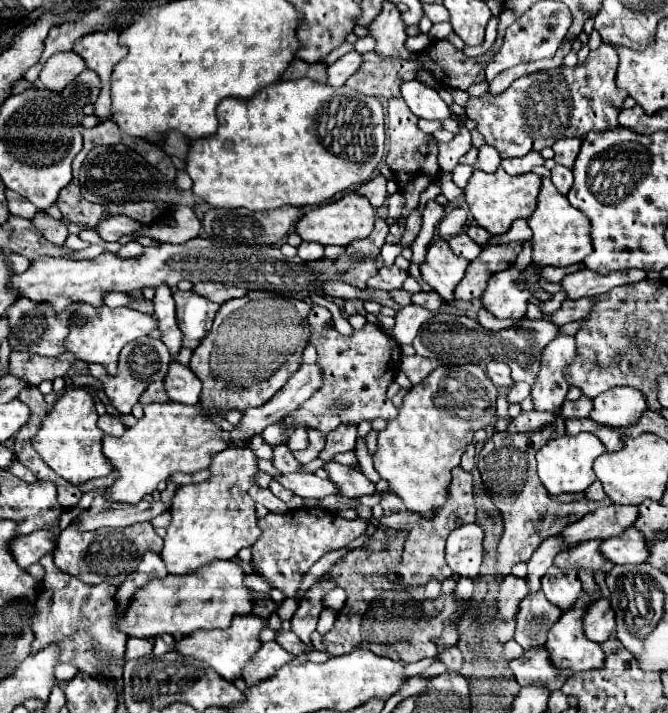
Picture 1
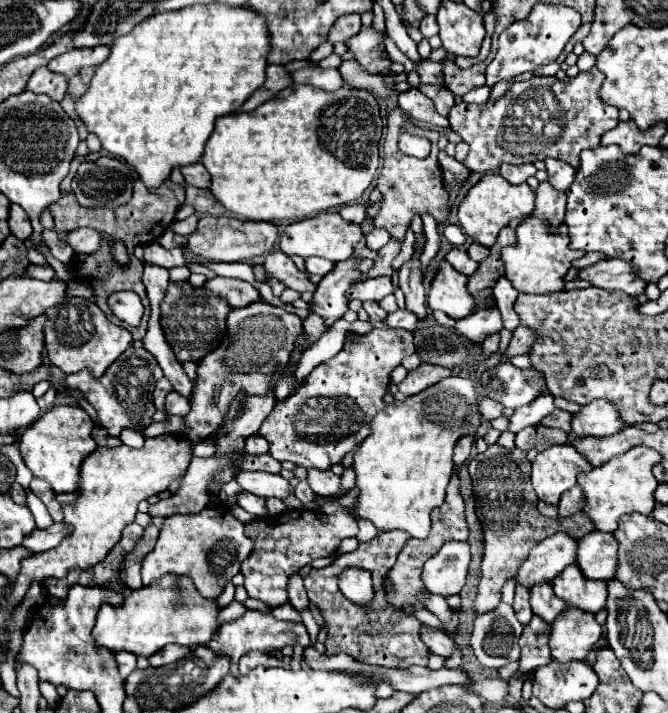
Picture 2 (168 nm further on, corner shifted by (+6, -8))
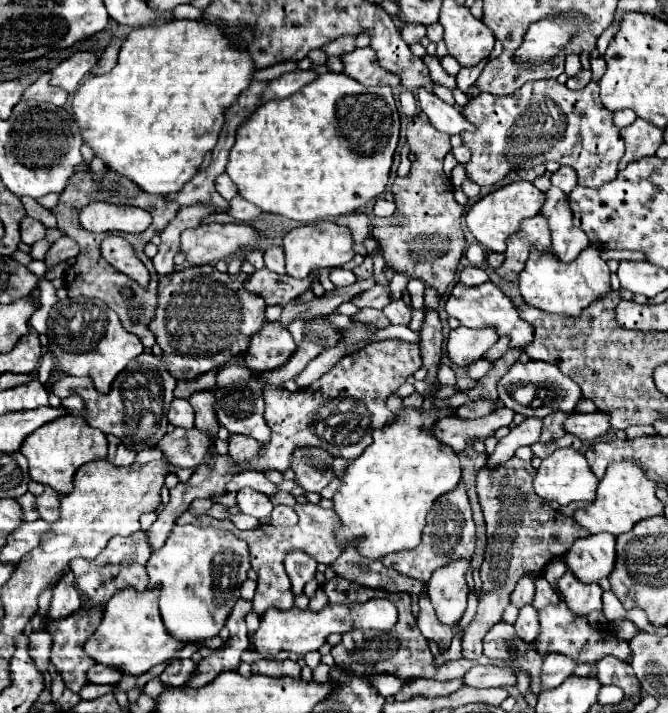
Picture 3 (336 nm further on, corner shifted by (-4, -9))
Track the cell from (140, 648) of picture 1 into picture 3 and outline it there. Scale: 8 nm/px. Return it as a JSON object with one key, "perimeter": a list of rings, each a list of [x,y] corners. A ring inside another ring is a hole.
{"perimeter":[[[92,665],[88,671],[86,671],[86,677],[90,683],[106,683],[106,685],[114,685],[122,679],[120,673],[116,673],[114,669],[108,669],[108,667],[102,667],[102,665]]]}

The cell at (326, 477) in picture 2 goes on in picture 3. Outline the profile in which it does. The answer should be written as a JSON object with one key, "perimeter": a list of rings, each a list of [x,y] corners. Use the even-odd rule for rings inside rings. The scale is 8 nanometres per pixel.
{"perimeter":[[[298,447],[294,451],[290,469],[296,473],[294,481],[304,491],[316,491],[316,493],[320,493],[334,479],[332,467],[328,467],[328,469],[316,469],[316,467],[308,465],[308,461],[322,461],[322,459],[332,459],[332,455],[326,449],[322,449],[322,447]]]}

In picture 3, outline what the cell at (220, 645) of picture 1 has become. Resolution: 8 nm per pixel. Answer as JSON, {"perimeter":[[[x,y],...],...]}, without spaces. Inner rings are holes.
{"perimeter":[[[370,599],[366,603],[352,603],[352,605],[326,605],[322,611],[312,609],[268,609],[260,619],[260,629],[254,635],[256,653],[260,655],[276,655],[280,651],[290,651],[296,655],[306,655],[308,651],[318,651],[324,645],[326,637],[332,633],[348,633],[352,629],[376,629],[376,631],[390,631],[396,625],[398,611],[396,605],[388,599]]]}

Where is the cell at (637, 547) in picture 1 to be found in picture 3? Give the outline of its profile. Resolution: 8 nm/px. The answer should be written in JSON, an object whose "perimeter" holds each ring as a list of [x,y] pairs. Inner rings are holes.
{"perimeter":[[[596,533],[588,535],[580,541],[574,541],[572,549],[564,555],[564,561],[568,563],[568,569],[578,577],[582,583],[596,583],[612,571],[612,565],[616,561],[614,551],[616,537],[608,533]]]}

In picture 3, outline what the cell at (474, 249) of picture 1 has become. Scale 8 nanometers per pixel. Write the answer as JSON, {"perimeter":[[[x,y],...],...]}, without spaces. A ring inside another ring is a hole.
{"perimeter":[[[466,267],[462,273],[460,273],[460,283],[462,285],[468,285],[468,287],[474,287],[474,285],[482,285],[482,283],[486,283],[486,281],[490,281],[490,277],[488,277],[488,273],[484,271],[484,269],[480,269],[480,267]]]}

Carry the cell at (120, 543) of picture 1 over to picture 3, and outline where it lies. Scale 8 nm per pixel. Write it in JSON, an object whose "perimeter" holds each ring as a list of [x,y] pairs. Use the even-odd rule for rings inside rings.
{"perimeter":[[[60,581],[54,587],[54,597],[52,597],[52,603],[46,615],[48,619],[62,619],[62,617],[76,613],[80,607],[82,607],[82,601],[80,601],[80,593],[76,585]]]}

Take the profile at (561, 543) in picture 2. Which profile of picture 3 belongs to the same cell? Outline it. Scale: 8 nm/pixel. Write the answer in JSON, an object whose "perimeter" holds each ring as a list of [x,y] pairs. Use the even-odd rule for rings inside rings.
{"perimeter":[[[524,577],[524,581],[518,581],[514,593],[512,593],[512,605],[522,609],[524,605],[530,605],[534,599],[534,589],[532,589],[532,579],[536,577]]]}

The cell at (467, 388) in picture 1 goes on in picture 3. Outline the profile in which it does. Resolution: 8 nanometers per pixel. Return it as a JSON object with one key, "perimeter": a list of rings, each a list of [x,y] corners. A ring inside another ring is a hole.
{"perimeter":[[[404,407],[402,415],[398,415],[388,429],[374,433],[372,445],[368,445],[360,457],[348,461],[342,485],[332,497],[334,511],[342,523],[334,529],[336,543],[342,551],[354,543],[354,549],[362,557],[374,561],[388,553],[420,545],[430,507],[460,481],[458,455],[430,435],[436,417],[436,407],[430,411]]]}

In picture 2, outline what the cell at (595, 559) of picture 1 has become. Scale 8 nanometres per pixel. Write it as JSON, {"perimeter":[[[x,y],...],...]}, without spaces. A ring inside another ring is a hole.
{"perimeter":[[[570,564],[552,580],[554,594],[568,604],[578,606],[584,612],[600,612],[606,604],[606,582],[604,580],[590,580],[580,570],[578,564]]]}

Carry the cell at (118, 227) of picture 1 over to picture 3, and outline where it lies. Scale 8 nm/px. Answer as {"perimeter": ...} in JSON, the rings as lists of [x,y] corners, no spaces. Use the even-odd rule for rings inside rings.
{"perimeter":[[[60,237],[56,243],[52,243],[48,255],[44,257],[44,263],[48,265],[48,269],[52,269],[54,265],[58,265],[70,257],[76,257],[76,253],[78,253],[78,245],[72,239]]]}

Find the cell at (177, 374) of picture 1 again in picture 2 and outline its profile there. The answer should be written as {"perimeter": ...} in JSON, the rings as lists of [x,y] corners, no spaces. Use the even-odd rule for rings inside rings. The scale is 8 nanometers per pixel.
{"perimeter":[[[170,392],[166,396],[166,414],[178,414],[178,416],[186,416],[190,412],[190,402],[186,396],[178,394],[178,392]]]}

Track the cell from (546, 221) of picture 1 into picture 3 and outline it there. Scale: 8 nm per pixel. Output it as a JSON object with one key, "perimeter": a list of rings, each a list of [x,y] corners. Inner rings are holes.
{"perimeter":[[[592,245],[584,249],[584,253],[580,253],[580,257],[570,265],[560,265],[554,253],[532,253],[524,273],[520,273],[520,293],[524,301],[536,309],[556,315],[578,317],[582,309],[604,299],[610,291],[610,269],[606,261],[600,259],[600,251]]]}

